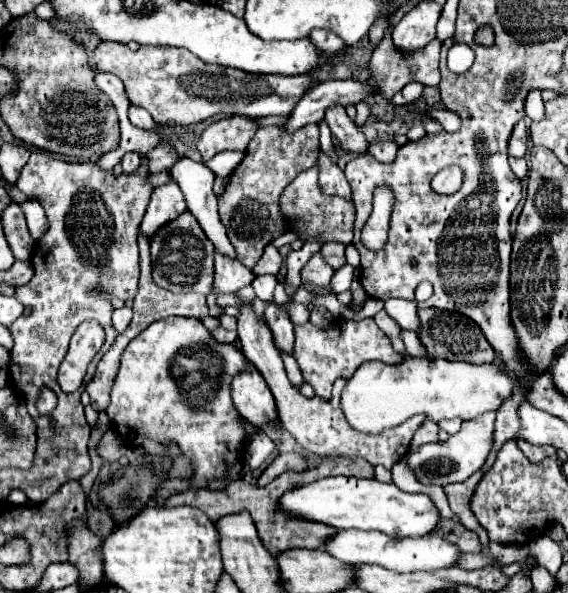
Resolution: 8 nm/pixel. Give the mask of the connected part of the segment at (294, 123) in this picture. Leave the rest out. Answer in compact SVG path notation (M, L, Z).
M348 79L348 81L324 81L324 83L318 83L318 85L312 85L298 99L292 113L288 115L284 125L280 125L280 129L284 129L286 133L294 133L308 123L322 121L324 111L332 103L340 103L340 105L354 103L356 105L358 101L368 97L370 93L374 93L372 81L360 83L360 81Z

